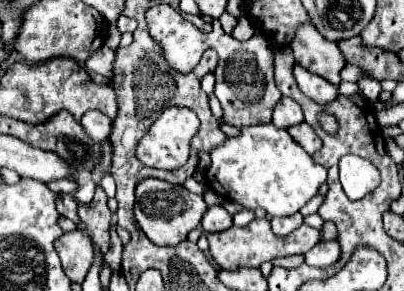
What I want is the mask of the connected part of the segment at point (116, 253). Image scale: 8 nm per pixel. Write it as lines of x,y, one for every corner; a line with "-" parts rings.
115,222
111,224
110,235
111,235
110,239
111,239
112,247
104,255
104,260
111,267
111,270
113,272
113,271
119,271
121,268
120,264
121,264
121,257
123,251
123,245
116,233

